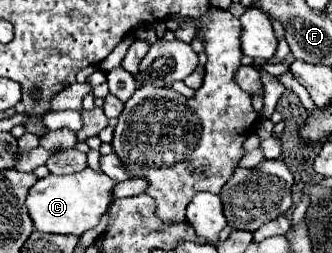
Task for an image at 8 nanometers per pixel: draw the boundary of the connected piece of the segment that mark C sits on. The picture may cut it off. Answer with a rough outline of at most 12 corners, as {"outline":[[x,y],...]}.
{"outline":[[90,167],[38,179],[34,227],[80,237],[114,201],[116,181]]}

